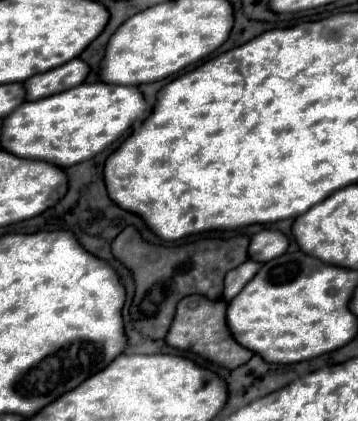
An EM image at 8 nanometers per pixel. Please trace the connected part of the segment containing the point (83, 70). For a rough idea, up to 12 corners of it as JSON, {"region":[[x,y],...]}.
{"region":[[74,58],[24,82],[26,100],[82,84],[90,68]]}

